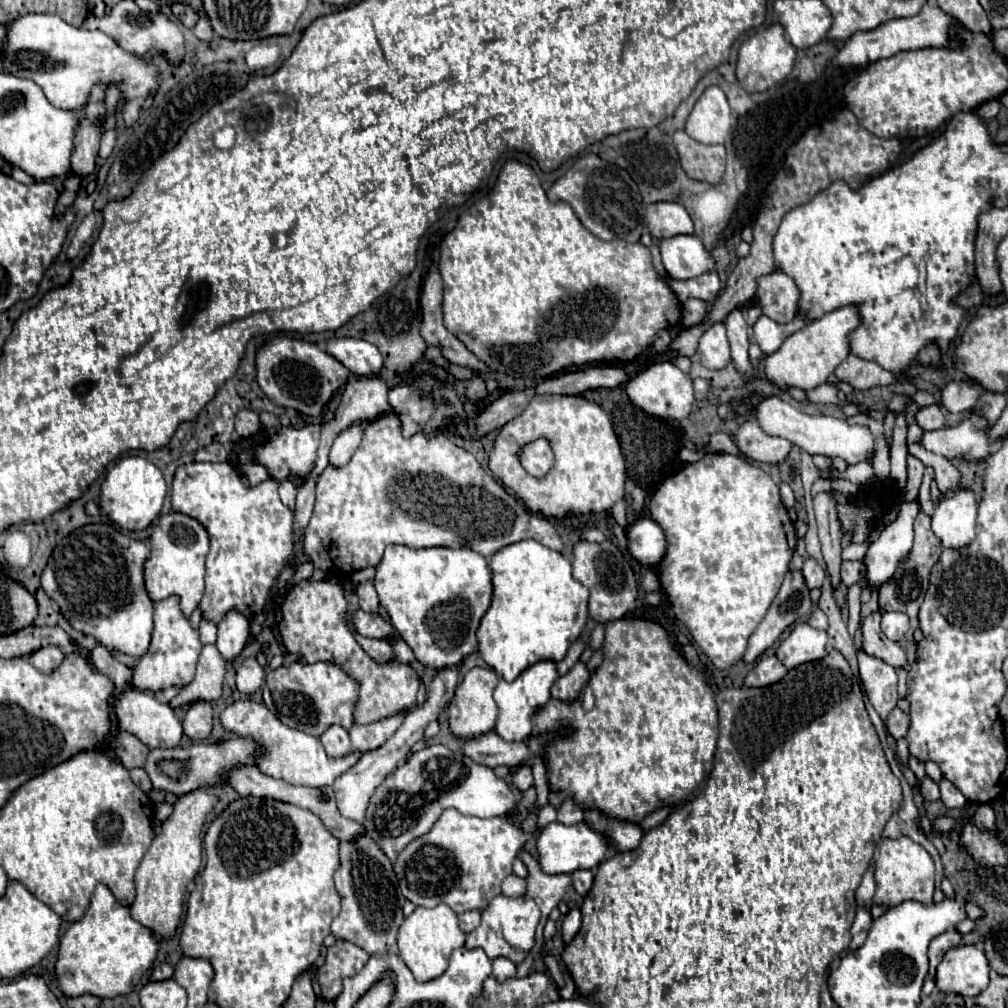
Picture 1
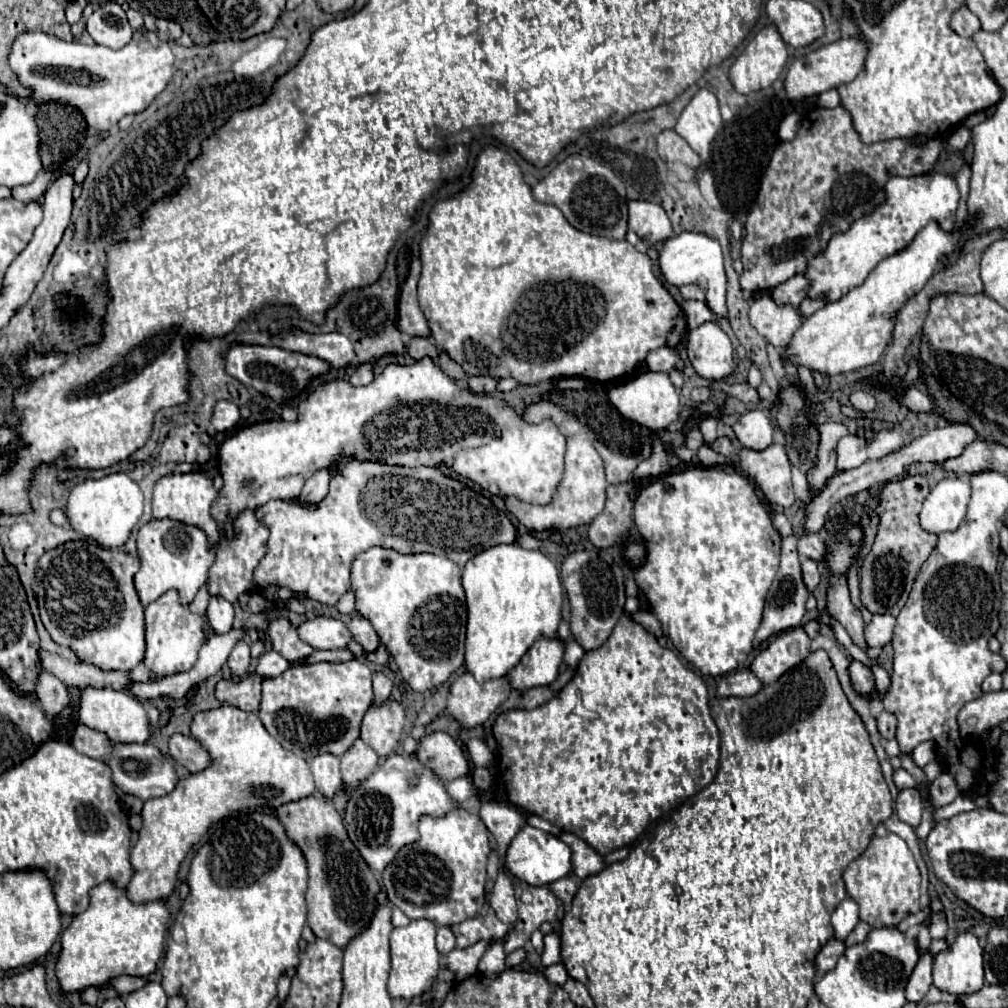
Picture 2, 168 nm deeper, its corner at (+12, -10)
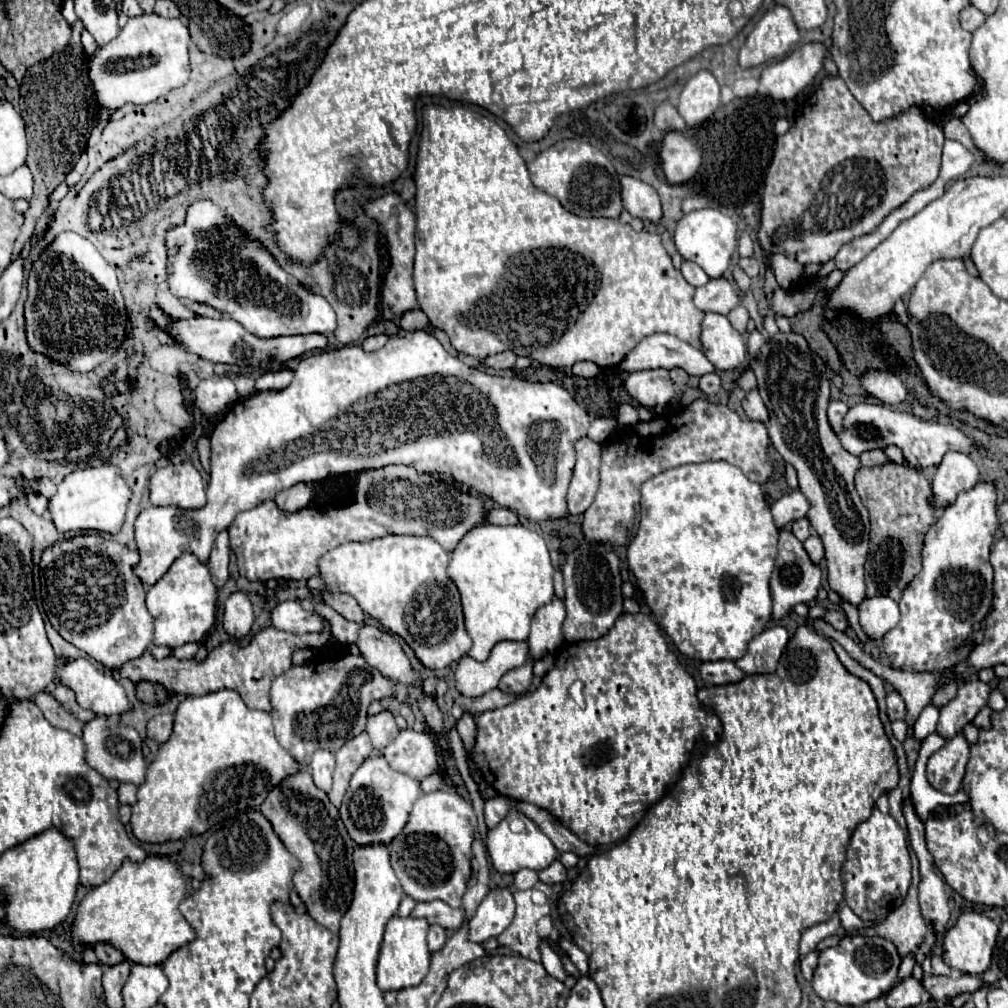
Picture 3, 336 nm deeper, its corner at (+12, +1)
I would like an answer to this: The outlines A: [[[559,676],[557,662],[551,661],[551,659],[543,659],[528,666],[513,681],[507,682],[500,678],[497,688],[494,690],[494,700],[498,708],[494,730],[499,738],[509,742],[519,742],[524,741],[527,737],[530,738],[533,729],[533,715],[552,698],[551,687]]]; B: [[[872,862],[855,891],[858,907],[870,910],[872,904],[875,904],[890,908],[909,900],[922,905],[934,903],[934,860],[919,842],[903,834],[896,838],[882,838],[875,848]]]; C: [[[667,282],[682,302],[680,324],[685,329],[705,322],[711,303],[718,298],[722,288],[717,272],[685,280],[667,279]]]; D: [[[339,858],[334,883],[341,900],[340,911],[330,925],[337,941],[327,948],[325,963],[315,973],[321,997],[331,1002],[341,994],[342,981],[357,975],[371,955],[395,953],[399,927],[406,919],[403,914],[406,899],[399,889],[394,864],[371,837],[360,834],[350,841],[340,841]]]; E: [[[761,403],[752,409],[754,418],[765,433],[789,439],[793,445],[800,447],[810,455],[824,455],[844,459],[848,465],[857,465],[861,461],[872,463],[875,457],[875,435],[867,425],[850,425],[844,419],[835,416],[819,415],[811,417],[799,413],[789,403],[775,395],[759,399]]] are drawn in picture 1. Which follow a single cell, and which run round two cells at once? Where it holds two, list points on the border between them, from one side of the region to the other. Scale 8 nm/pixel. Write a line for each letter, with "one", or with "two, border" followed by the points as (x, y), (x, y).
A: one
B: two, border (873, 863), (875, 889), (871, 899), (872, 903)
C: two, border (682, 302), (689, 297), (698, 297), (710, 303)
D: two, border (337, 939), (350, 940), (370, 955)
E: one

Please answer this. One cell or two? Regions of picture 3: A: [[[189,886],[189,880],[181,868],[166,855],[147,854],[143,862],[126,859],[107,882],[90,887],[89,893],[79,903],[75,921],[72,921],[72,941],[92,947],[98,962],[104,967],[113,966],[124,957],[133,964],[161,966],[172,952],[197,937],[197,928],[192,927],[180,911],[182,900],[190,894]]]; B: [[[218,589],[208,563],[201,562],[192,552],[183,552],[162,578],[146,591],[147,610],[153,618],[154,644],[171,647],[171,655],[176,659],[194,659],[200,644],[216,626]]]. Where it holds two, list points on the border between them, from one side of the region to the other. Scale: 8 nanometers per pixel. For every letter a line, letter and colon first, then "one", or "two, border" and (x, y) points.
A: two, border (91, 946), (95, 942), (106, 941), (112, 943), (124, 956)
B: two, border (200, 643), (190, 641), (173, 649)

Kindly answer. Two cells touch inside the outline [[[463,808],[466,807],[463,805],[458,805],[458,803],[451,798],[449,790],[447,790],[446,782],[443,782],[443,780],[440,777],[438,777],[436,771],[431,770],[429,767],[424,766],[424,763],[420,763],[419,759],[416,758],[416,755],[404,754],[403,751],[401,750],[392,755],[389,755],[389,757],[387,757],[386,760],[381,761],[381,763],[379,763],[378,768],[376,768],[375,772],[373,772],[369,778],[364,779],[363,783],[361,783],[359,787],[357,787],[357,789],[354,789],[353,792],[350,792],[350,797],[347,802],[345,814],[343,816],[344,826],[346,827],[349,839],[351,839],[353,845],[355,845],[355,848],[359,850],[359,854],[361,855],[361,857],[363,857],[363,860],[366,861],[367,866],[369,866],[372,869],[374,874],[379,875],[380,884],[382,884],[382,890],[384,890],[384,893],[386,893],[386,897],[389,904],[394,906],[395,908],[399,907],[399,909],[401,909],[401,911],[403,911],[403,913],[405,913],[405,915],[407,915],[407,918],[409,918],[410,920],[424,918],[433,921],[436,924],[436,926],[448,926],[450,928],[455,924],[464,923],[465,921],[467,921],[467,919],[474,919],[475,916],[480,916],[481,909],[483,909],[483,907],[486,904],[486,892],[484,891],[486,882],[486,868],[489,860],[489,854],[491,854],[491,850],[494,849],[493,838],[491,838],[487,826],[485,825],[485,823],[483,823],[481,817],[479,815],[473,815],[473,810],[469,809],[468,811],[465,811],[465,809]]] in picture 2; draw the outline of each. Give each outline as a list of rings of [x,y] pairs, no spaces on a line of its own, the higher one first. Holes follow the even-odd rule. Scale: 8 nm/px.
[[[399,750],[381,761],[375,772],[350,792],[343,820],[349,839],[367,866],[379,875],[402,847],[420,839],[418,827],[423,816],[444,817],[458,806],[436,771],[420,763],[416,755]]]
[[[459,805],[444,817],[423,816],[418,827],[420,839],[402,847],[379,874],[389,904],[399,907],[410,920],[424,918],[450,928],[480,916],[486,904],[486,868],[493,838],[481,817],[463,808]]]

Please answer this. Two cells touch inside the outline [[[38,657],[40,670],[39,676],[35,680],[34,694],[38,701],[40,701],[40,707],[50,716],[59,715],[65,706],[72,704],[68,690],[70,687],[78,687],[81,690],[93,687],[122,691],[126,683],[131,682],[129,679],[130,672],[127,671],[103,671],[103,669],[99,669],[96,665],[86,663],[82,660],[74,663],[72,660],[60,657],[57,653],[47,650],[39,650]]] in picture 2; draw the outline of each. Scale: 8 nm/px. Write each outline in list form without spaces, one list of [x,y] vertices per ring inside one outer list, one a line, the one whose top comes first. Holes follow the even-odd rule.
[[[39,650],[40,670],[48,671],[58,677],[63,684],[70,687],[78,687],[83,690],[87,687],[98,689],[124,690],[126,683],[130,683],[127,671],[103,671],[96,665],[80,660],[74,663],[72,660],[60,657],[57,653],[47,650]]]
[[[39,670],[34,694],[40,701],[40,707],[50,716],[59,715],[65,706],[72,704],[68,687],[48,671]]]

